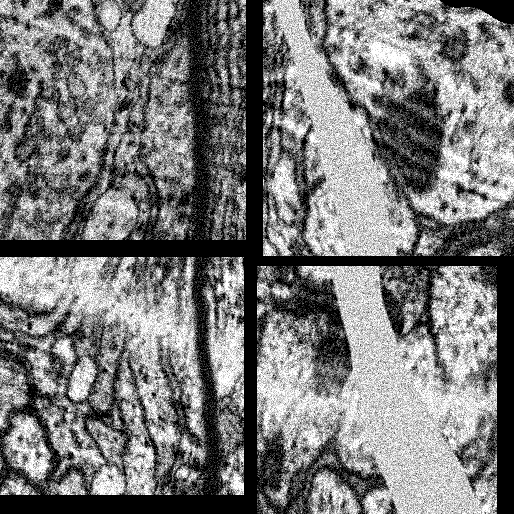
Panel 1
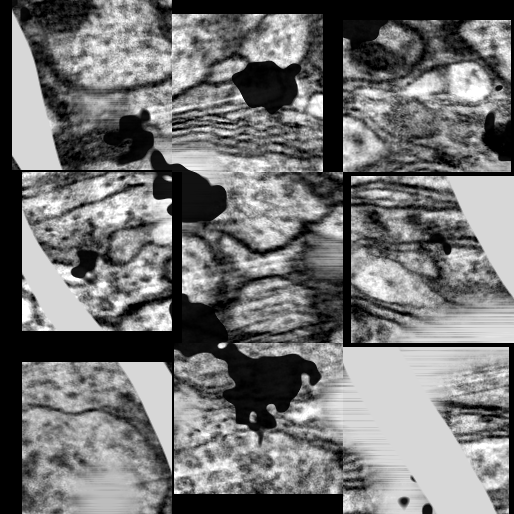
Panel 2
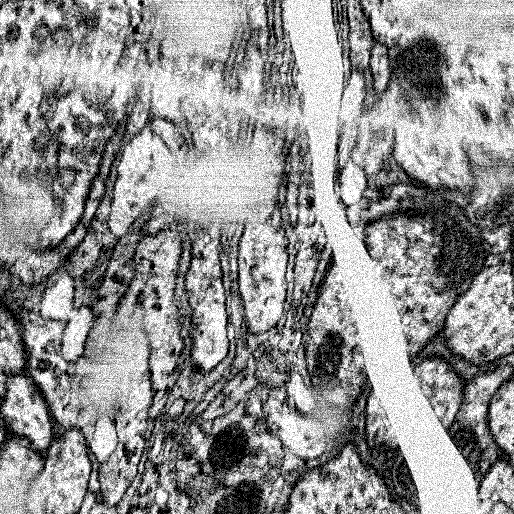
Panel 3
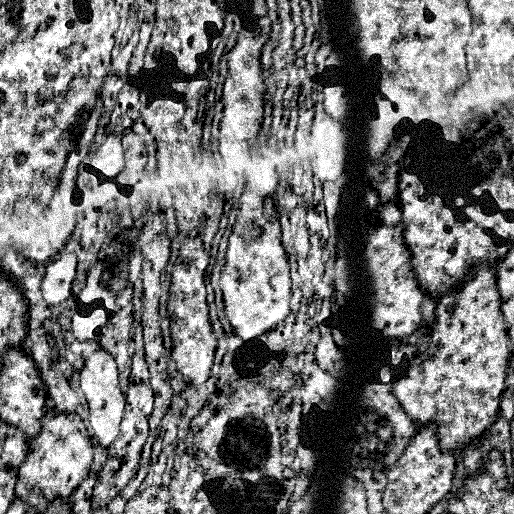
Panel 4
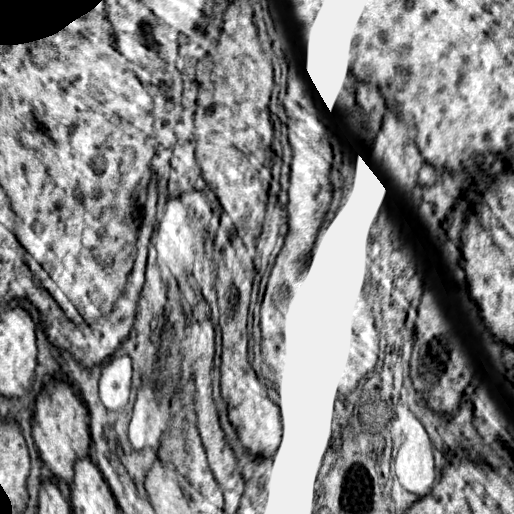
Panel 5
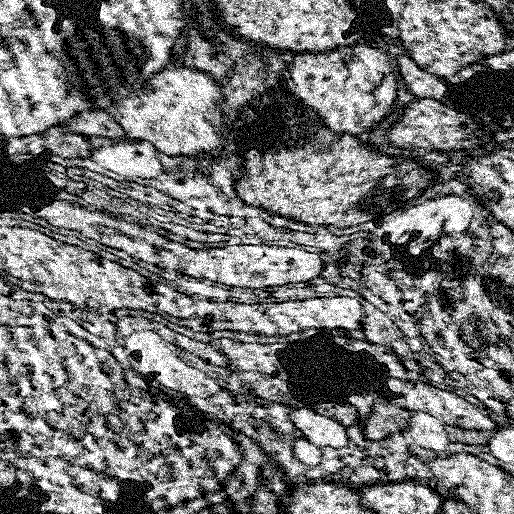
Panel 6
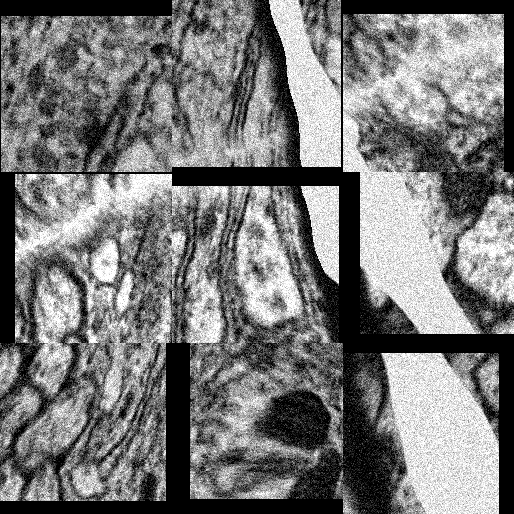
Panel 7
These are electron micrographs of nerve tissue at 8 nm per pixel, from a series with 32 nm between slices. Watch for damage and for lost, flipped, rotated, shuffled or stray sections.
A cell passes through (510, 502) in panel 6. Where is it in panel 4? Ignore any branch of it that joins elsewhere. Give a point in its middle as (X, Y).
(60, 457)

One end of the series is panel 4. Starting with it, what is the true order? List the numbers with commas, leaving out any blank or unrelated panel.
4, 5, 7, 2, 3, 1, 6

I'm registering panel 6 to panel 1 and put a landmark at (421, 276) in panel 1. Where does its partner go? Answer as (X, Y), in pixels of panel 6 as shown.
(232, 50)

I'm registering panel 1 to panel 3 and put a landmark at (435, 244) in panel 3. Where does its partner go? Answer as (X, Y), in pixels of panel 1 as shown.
(317, 335)

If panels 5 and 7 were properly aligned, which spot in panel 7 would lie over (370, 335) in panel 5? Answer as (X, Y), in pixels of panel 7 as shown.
(288, 281)

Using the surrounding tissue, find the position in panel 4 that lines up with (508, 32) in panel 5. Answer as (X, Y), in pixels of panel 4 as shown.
(413, 9)

